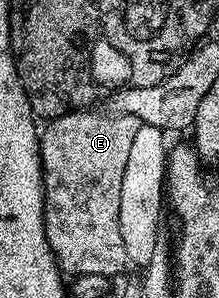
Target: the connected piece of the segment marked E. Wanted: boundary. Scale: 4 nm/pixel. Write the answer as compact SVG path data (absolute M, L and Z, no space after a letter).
M74 111L65 113L61 117L54 117L48 122L49 125L40 130L39 140L41 142L41 178L45 188L45 234L47 243L55 255L62 274L79 277L81 275L100 274L116 278L117 273L121 273L127 266L127 258L123 251L123 238L119 235L119 191L123 187L123 171L127 171L127 155L131 151L131 142L135 139L136 133L141 126L141 120L135 115L126 113L89 113L93 111Z

